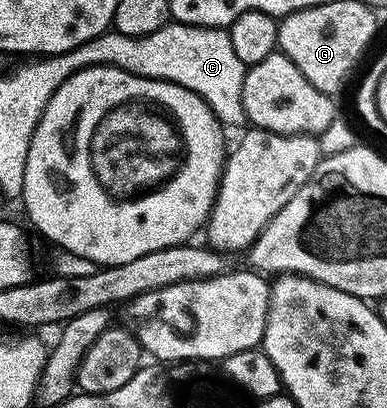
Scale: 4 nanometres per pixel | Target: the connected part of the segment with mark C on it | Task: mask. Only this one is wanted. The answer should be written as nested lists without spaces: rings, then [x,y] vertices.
[[[168,23],[144,37],[121,35],[108,31],[101,38],[102,60],[129,71],[138,77],[154,81],[172,81],[196,93],[215,113],[220,125],[242,130],[248,124],[241,91],[248,66],[237,59],[233,39],[227,29],[206,29],[196,25]]]

